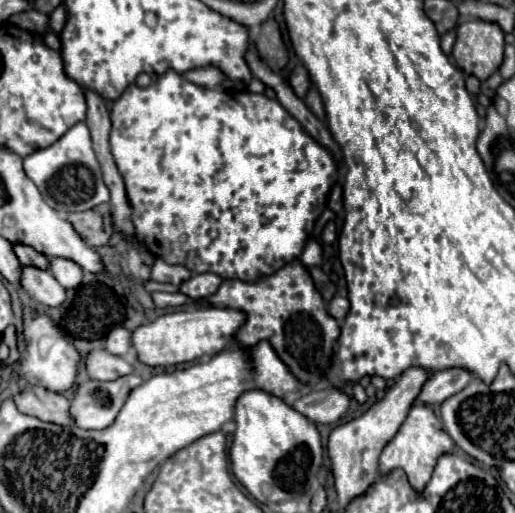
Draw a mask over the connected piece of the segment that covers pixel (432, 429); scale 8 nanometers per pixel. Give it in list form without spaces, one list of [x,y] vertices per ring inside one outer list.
[[[412,405],[404,423],[400,425],[396,437],[384,447],[382,455],[380,455],[380,471],[386,475],[390,473],[392,469],[400,467],[406,471],[408,475],[408,481],[410,485],[416,489],[416,491],[422,491],[424,485],[430,481],[432,477],[432,471],[434,471],[434,465],[438,461],[438,457],[442,453],[448,453],[454,449],[454,441],[450,439],[450,435],[442,429],[442,423],[440,419],[434,415],[434,411],[428,407],[428,405]]]

